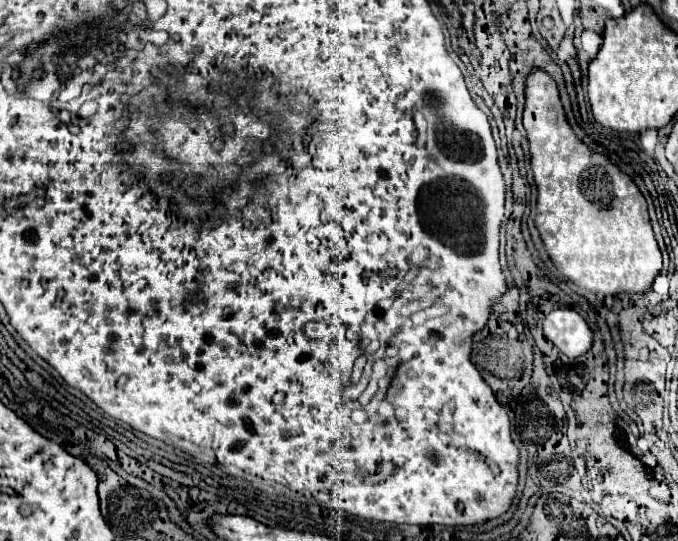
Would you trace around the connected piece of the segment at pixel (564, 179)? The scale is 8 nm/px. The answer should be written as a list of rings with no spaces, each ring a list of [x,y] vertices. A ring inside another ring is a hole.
[[[533,68],[525,78],[525,112],[523,126],[529,138],[531,168],[537,184],[537,216],[535,224],[555,262],[555,266],[575,284],[593,292],[641,292],[661,270],[661,250],[653,236],[647,202],[635,182],[603,154],[593,152],[577,138],[567,122],[557,82],[541,68]]]

